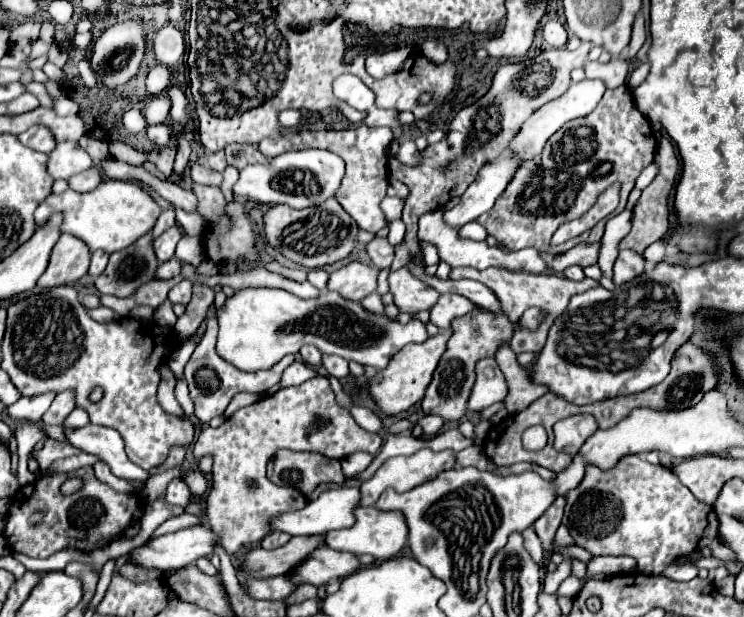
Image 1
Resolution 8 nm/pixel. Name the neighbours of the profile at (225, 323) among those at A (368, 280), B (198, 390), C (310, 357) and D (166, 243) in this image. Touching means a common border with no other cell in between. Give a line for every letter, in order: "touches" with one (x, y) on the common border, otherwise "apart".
A: touches (343, 295)
B: touches (233, 364)
C: touches (310, 345)
D: apart

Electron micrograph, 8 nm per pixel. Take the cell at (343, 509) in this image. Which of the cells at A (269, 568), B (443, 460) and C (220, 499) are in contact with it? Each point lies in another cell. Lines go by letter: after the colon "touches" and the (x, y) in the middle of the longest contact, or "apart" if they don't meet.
A: touches (307, 535)
B: touches (361, 496)
C: touches (285, 512)

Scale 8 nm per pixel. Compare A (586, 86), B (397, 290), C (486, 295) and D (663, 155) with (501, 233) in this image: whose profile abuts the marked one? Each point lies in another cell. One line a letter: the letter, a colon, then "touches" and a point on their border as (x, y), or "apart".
A: touches (565, 124)
B: apart
C: apart
D: touches (655, 149)

